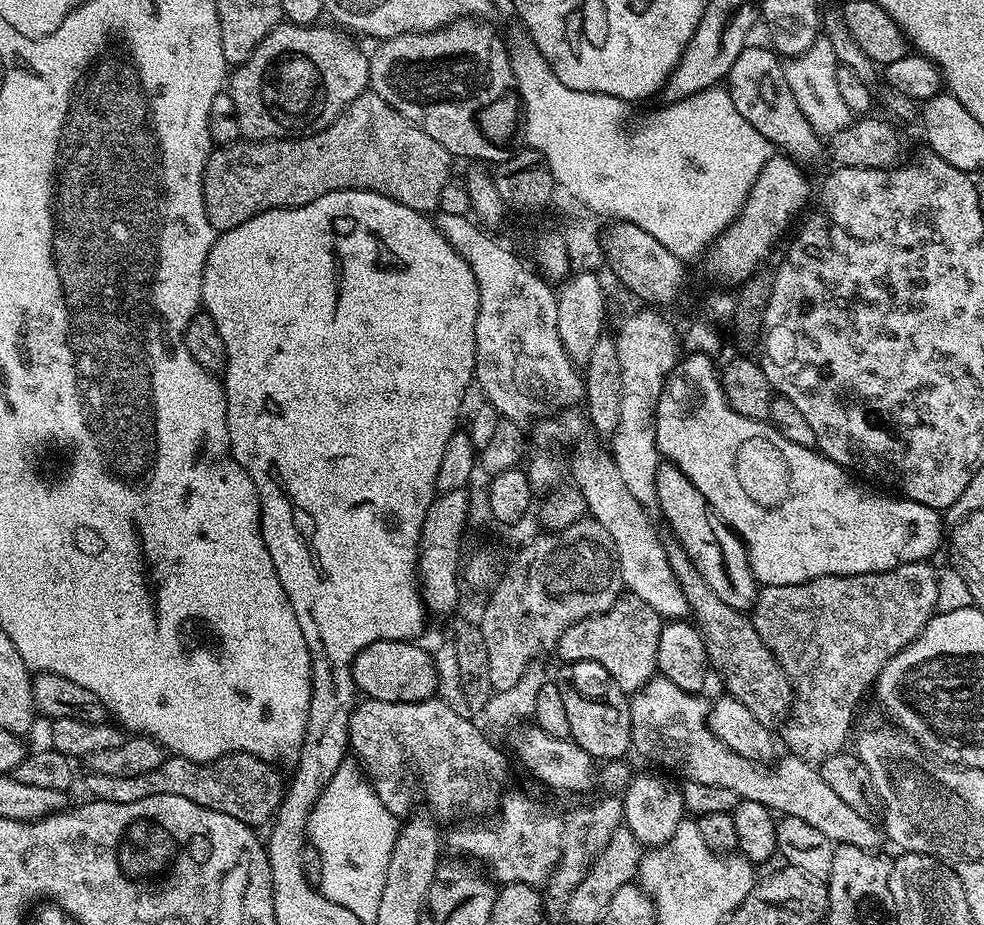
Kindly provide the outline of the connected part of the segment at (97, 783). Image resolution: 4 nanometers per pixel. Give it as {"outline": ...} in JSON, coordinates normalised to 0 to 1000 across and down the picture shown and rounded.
{"outline":[[[249,813],[224,817],[214,825],[172,816],[165,828],[161,828],[161,832],[152,832],[152,837],[140,837],[140,841],[128,841],[119,845],[116,841],[90,838],[88,842],[92,859],[100,865],[116,867],[119,863],[181,858],[185,863],[193,863],[193,867],[201,867],[201,871],[216,874],[226,880],[234,880],[234,884],[242,884],[242,889],[261,893],[260,891],[271,892],[289,864],[291,843],[290,840],[285,840],[280,830],[284,829],[279,825],[264,822]]]}

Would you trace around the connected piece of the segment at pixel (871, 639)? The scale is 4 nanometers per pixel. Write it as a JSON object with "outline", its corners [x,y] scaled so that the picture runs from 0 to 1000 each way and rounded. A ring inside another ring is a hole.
{"outline":[[[934,605],[933,608],[925,608],[924,610],[918,610],[917,612],[913,612],[909,616],[904,616],[903,618],[885,618],[884,621],[872,621],[871,623],[832,623],[831,625],[827,625],[826,627],[820,627],[819,629],[815,629],[814,631],[804,631],[803,634],[776,634],[771,637],[770,643],[768,645],[768,656],[764,658],[762,663],[762,669],[766,678],[769,679],[770,685],[773,686],[774,694],[778,696],[778,698],[783,702],[786,707],[786,710],[793,718],[795,724],[798,729],[801,730],[804,735],[805,743],[807,745],[807,774],[809,772],[809,783],[801,783],[798,782],[796,784],[797,787],[797,800],[795,796],[795,804],[801,808],[800,812],[807,817],[814,817],[816,822],[822,824],[836,824],[839,819],[843,819],[847,817],[849,813],[857,813],[859,812],[861,802],[864,800],[864,792],[867,790],[866,787],[866,773],[870,770],[870,760],[873,759],[874,756],[878,752],[878,747],[883,747],[883,744],[887,741],[889,736],[890,730],[897,724],[898,717],[901,716],[904,711],[909,711],[911,707],[917,704],[917,702],[924,696],[925,694],[929,694],[933,690],[933,685],[936,681],[939,680],[940,677],[943,676],[943,670],[947,667],[947,665],[952,661],[951,652],[953,651],[953,618],[952,615],[947,615],[948,611],[946,609],[940,608],[938,605]]]}

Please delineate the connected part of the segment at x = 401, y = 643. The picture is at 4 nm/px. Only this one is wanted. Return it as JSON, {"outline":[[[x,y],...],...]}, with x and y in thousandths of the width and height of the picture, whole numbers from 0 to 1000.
{"outline":[[[385,692],[358,714],[358,735],[367,754],[384,759],[429,759],[444,751],[443,716],[440,706],[417,692]]]}

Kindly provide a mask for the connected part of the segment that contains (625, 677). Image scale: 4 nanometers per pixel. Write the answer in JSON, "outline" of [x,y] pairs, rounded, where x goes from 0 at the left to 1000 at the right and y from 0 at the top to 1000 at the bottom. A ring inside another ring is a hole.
{"outline":[[[634,642],[624,651],[624,655],[620,655],[620,659],[607,666],[596,666],[578,677],[566,694],[563,705],[573,716],[599,714],[608,716],[608,720],[616,720],[620,733],[628,737],[633,748],[645,750],[668,730],[667,712],[672,678],[673,667],[664,655],[659,655],[652,646]]]}

